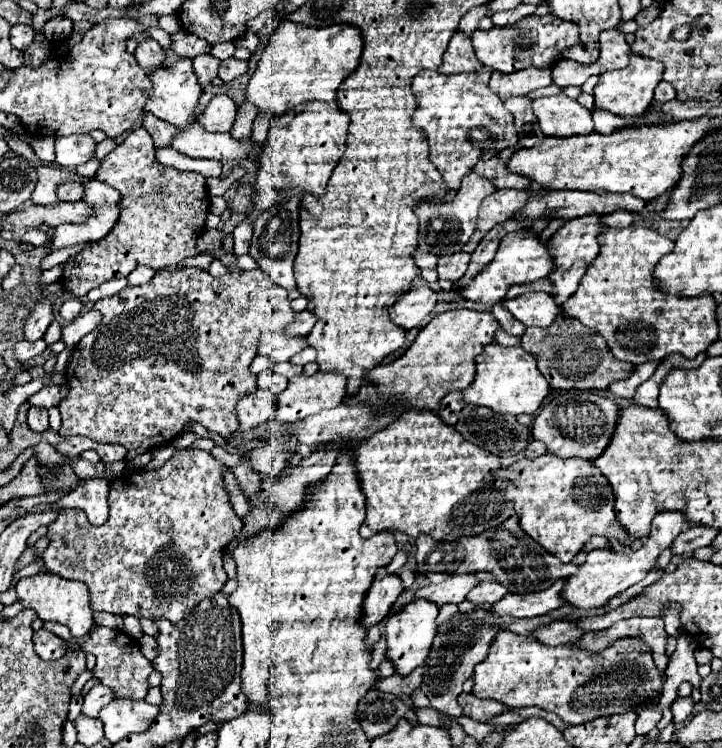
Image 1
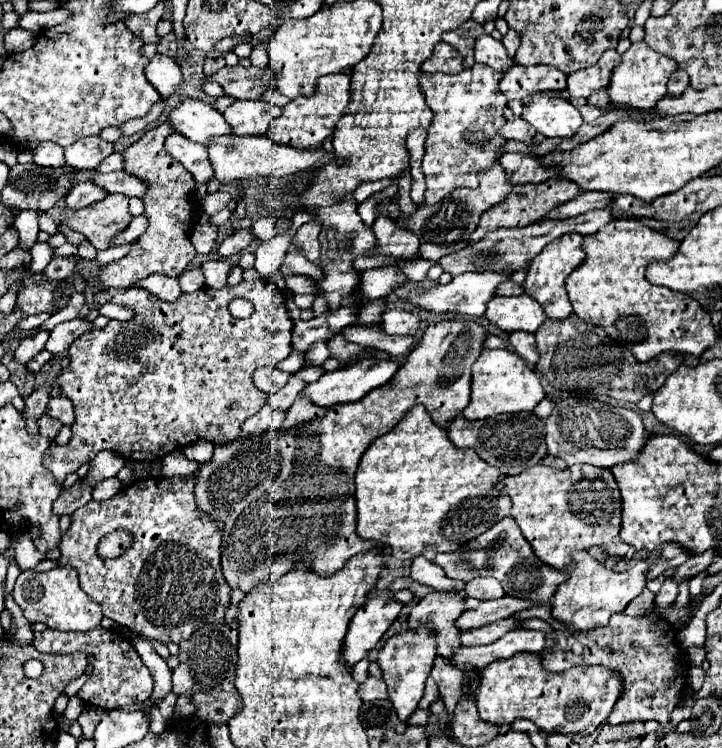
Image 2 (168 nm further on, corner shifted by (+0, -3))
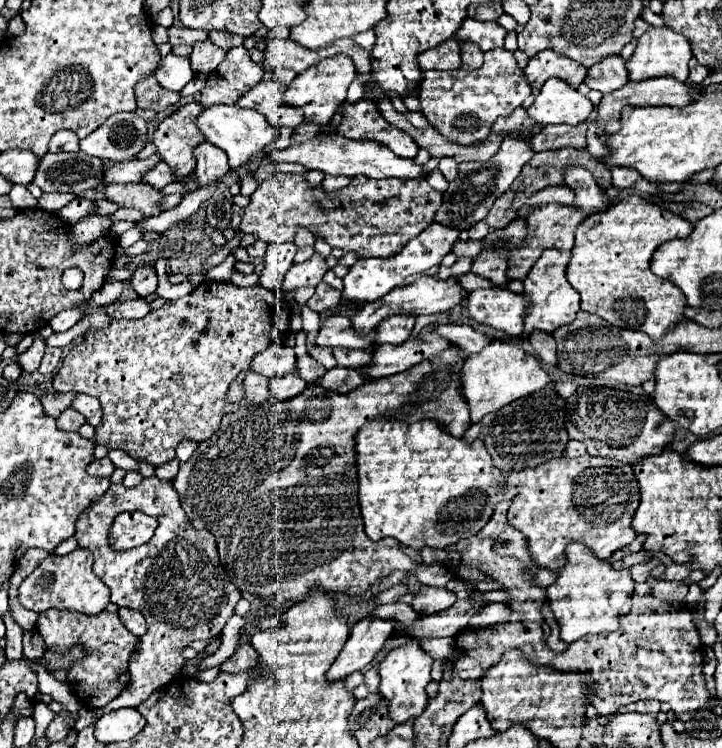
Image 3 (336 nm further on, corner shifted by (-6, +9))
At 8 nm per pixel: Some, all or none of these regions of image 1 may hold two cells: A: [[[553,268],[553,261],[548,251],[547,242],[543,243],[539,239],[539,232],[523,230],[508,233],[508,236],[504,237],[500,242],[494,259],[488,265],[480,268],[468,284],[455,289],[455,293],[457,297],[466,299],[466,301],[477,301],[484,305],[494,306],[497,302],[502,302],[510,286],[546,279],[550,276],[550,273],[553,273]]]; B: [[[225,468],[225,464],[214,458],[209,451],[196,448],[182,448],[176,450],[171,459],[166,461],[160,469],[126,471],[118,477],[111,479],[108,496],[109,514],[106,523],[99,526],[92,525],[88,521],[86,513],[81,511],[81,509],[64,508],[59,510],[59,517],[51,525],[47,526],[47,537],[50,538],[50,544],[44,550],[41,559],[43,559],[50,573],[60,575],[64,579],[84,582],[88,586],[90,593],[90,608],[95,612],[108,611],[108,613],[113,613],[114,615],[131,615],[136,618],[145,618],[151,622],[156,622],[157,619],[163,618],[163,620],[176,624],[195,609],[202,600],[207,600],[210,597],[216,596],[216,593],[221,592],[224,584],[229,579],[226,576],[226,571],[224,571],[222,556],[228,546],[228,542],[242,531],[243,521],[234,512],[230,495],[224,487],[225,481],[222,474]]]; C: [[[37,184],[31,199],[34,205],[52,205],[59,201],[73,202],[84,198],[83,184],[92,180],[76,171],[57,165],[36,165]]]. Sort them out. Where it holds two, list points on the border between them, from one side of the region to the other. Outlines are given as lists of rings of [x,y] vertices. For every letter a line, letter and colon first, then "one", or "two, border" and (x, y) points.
A: one
B: one
C: two, border (82, 184), (75, 181), (64, 182), (56, 191), (59, 200)

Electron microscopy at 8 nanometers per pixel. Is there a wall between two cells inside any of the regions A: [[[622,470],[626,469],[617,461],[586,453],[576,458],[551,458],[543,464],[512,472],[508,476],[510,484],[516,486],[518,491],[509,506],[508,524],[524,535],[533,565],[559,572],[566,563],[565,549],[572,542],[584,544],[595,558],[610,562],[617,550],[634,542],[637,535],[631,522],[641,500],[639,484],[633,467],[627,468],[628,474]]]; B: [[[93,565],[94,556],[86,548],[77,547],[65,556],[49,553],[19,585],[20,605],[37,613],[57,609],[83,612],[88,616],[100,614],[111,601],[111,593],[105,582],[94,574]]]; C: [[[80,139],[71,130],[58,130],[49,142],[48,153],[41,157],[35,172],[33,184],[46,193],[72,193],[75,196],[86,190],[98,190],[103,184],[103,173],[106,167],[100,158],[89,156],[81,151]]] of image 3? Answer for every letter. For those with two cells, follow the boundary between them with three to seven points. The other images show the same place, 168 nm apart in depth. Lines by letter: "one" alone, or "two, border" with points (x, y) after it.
A: one
B: one
C: two, border (80, 151), (64, 152), (48, 152)

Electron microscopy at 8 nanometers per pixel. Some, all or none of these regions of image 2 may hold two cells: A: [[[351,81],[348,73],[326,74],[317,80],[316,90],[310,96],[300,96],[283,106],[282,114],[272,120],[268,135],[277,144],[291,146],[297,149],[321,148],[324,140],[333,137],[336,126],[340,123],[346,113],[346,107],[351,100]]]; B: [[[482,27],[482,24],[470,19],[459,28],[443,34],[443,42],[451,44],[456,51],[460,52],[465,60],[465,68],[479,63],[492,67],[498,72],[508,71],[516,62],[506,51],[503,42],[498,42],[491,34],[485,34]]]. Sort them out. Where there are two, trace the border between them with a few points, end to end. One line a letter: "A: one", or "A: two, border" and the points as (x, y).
A: one
B: two, border (483, 33), (473, 43), (473, 60), (475, 62)

